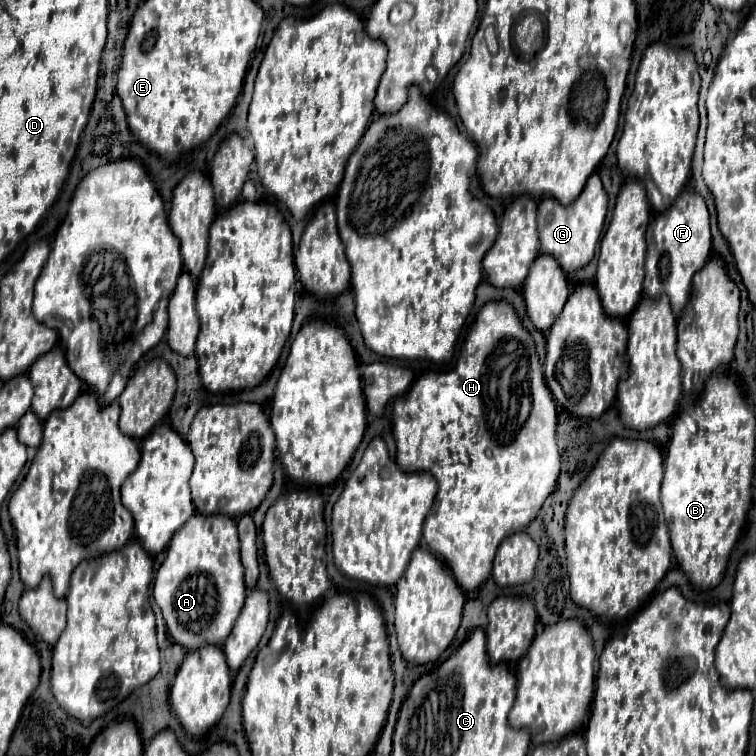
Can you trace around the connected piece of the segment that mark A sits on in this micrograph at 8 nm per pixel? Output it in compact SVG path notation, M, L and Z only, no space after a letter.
M218 513L192 515L186 525L174 533L166 549L166 559L156 571L152 595L176 643L186 649L198 649L208 641L222 645L246 599L236 519Z

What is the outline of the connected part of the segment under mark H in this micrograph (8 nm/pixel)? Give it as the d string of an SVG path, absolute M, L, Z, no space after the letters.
M488 301L482 311L478 313L474 325L470 327L466 339L464 339L464 347L456 359L456 363L452 365L452 369L448 371L436 371L436 373L424 373L420 375L412 387L408 389L408 393L404 393L402 397L398 397L392 403L392 421L394 421L394 439L398 445L398 453L396 453L396 461L404 471L430 471L436 481L438 481L438 495L436 501L424 521L424 545L428 549L432 549L432 553L436 553L438 557L442 557L446 561L446 565L452 569L452 575L456 577L456 581L460 583L460 587L464 591L474 591L478 589L490 575L492 571L492 557L496 555L496 549L500 545L500 541L504 537L508 537L512 531L522 531L524 525L528 525L528 521L532 521L532 517L536 517L540 505L546 501L546 497L552 493L552 489L556 487L556 479L560 475L560 453L558 453L558 445L556 445L556 405L554 405L554 397L544 381L544 373L542 373L542 365L534 347L534 339L530 337L530 333L524 329L524 325L520 323L514 307L506 301Z

